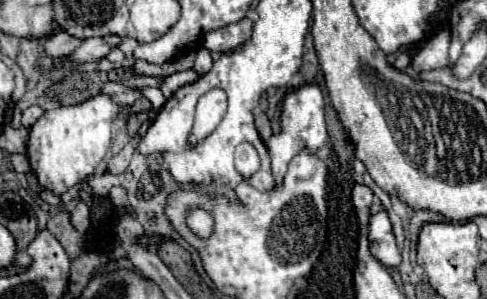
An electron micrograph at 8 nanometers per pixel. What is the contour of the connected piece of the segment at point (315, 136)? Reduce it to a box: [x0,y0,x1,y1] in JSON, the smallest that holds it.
[266,84,328,182]

